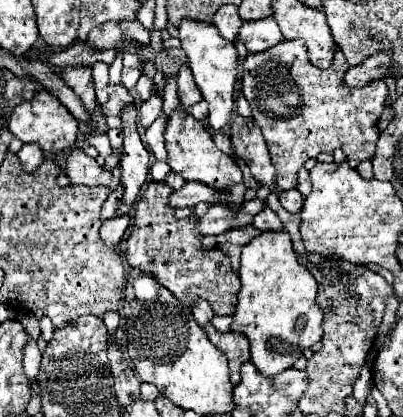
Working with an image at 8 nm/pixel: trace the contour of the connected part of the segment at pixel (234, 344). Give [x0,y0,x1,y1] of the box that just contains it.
[205,324,249,386]

